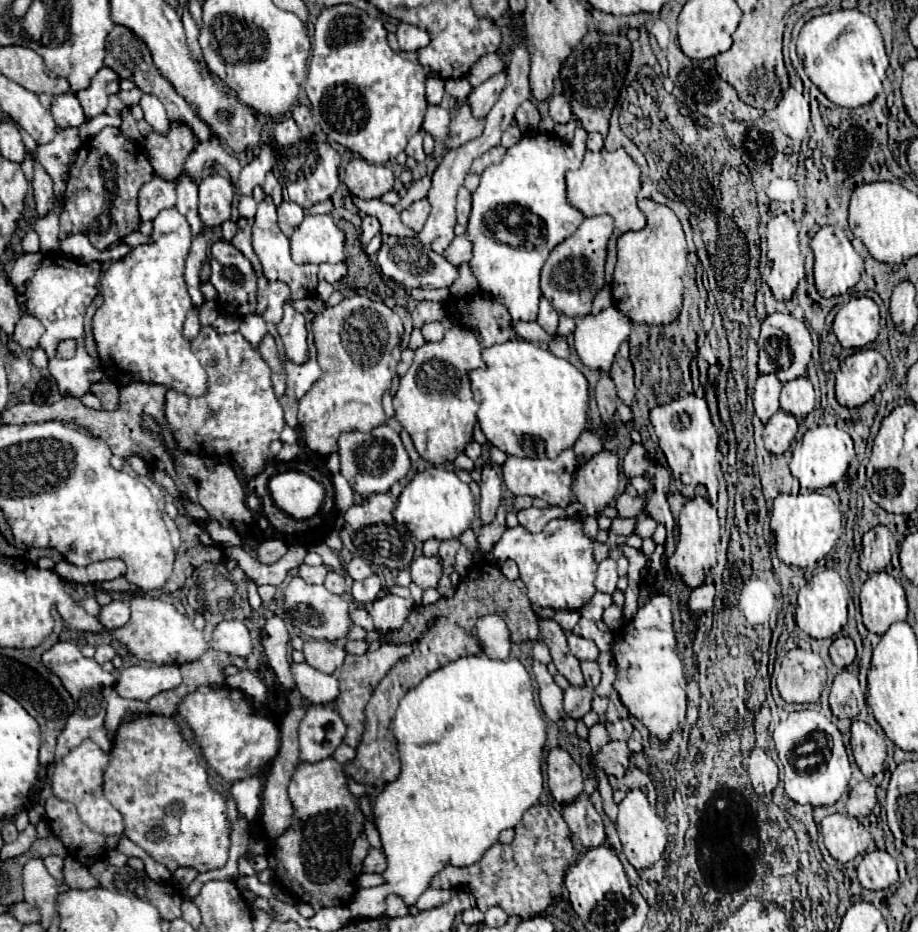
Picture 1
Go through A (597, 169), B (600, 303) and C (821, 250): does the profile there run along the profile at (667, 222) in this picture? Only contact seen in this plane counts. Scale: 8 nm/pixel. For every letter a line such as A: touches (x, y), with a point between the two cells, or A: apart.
A: touches (624, 233)
B: touches (611, 295)
C: apart

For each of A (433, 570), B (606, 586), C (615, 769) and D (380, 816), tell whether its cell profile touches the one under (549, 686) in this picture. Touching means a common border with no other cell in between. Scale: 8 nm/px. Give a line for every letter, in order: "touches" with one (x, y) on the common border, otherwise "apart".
A: apart
B: apart
C: apart
D: touches (542, 713)

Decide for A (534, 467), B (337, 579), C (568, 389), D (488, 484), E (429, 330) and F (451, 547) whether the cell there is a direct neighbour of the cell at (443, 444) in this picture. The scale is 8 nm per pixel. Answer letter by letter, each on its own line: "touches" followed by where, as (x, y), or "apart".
A: apart
B: apart
C: touches (470, 383)
D: apart
E: touches (439, 340)
F: apart

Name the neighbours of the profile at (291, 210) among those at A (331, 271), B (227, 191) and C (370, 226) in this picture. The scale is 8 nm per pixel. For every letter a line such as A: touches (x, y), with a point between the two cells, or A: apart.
A: apart
B: apart
C: apart

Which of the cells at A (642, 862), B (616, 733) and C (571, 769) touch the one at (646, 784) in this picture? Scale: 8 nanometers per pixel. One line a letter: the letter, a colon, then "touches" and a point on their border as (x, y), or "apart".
A: touches (643, 793)
B: apart
C: apart

